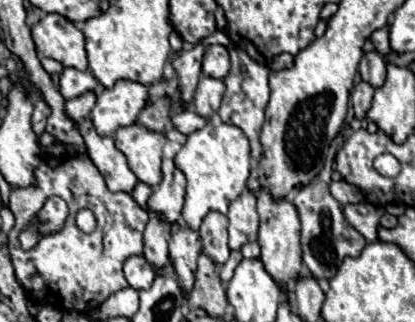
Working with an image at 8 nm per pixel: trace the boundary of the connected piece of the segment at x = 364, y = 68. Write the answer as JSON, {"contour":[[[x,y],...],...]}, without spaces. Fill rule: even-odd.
{"contour":[[[368,52],[360,60],[360,76],[364,82],[368,82],[372,88],[384,86],[386,80],[386,64],[376,52]]]}

